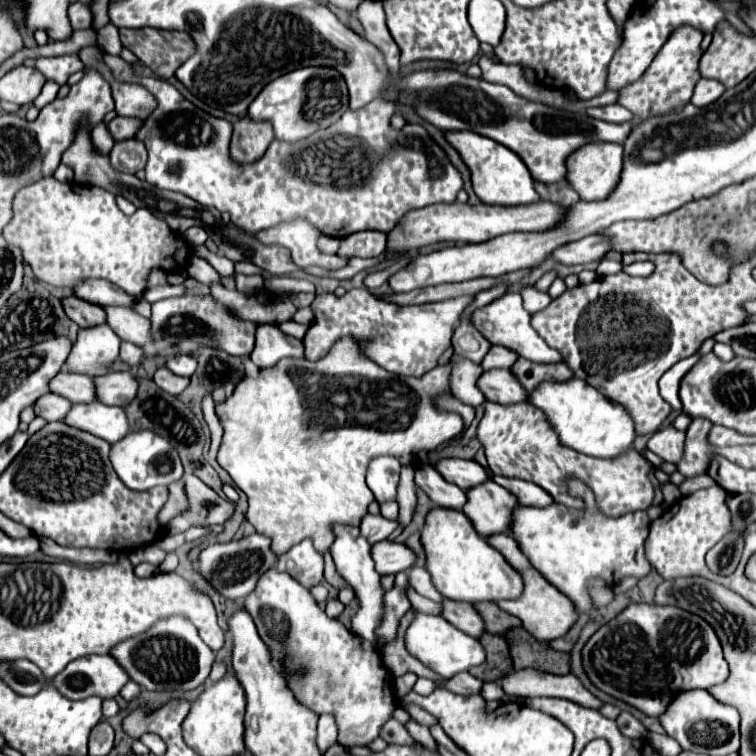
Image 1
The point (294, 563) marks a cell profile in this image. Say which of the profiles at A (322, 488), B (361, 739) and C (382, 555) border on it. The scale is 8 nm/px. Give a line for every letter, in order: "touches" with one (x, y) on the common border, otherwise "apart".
A: touches (301, 541)
B: touches (291, 577)
C: apart

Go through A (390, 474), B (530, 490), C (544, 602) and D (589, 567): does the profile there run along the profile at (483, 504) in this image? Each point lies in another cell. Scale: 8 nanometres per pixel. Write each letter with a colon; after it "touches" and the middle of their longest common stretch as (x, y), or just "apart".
A: apart
B: touches (507, 490)
C: touches (497, 533)
D: touches (512, 519)

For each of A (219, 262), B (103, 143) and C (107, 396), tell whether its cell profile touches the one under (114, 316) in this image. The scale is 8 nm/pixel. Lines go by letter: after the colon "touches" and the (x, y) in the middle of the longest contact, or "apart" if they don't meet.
A: apart
B: apart
C: apart

